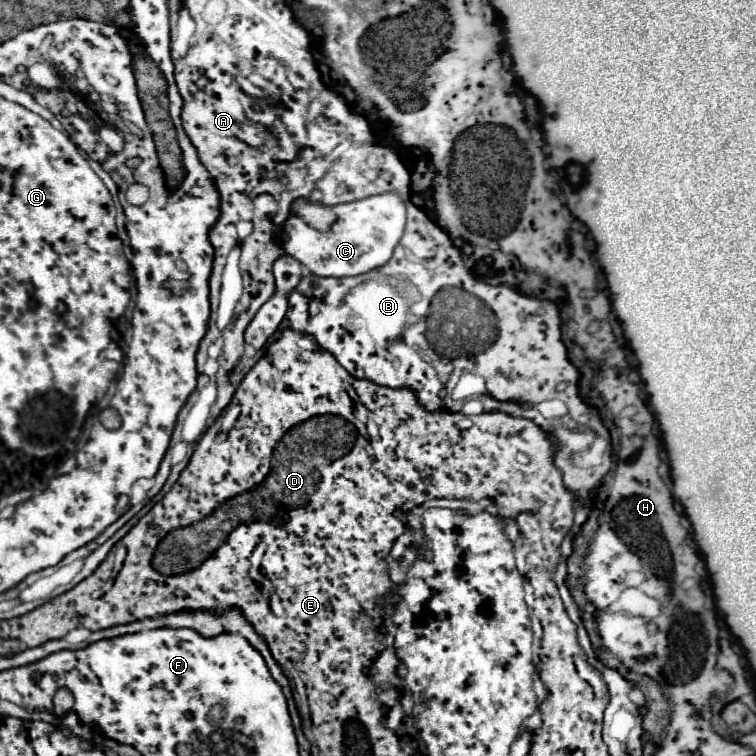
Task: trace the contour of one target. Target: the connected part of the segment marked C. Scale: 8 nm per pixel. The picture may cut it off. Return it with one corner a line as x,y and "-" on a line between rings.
390,192
328,208
336,212
338,220
326,232
314,230
312,224
306,224
300,216
294,216
291,210
280,238
284,252
300,260
312,274
334,278
370,272
392,258
392,250
400,242
406,224
406,204
398,194

